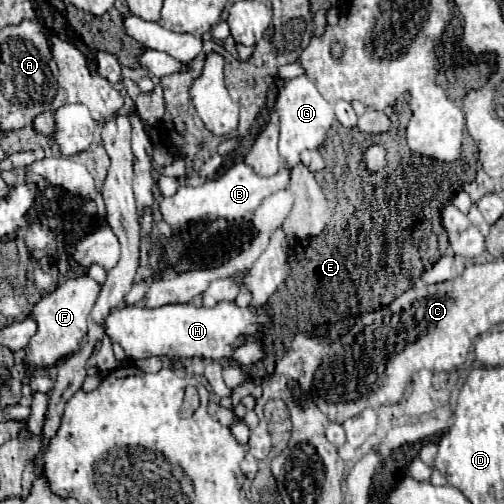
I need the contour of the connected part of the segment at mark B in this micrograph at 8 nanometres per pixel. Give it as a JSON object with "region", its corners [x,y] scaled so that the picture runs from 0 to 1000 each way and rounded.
{"region":[[[484,321],[464,325],[456,337],[448,337],[437,353],[417,357],[401,369],[357,369],[353,381],[337,393],[321,393],[317,397],[317,421],[329,444],[341,448],[341,456],[365,456],[373,444],[381,440],[421,440],[421,437],[452,437],[452,440],[472,440],[478,435],[500,435],[504,421],[516,401],[567,373],[575,357],[575,341],[571,337],[556,337],[548,349],[540,353],[520,353],[512,345],[504,345],[504,337],[496,337],[496,329],[488,329]]]}

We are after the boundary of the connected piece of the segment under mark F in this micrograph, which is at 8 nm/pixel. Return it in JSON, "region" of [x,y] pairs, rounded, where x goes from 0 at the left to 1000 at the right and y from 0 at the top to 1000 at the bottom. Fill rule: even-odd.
{"region":[[[159,548],[159,552],[115,563],[115,571],[103,583],[87,587],[63,615],[63,631],[75,643],[75,655],[48,690],[52,694],[48,722],[63,730],[99,730],[115,714],[155,698],[163,671],[171,667],[175,627],[183,619],[183,607],[194,583],[198,583],[194,560],[187,560],[175,548]]]}

